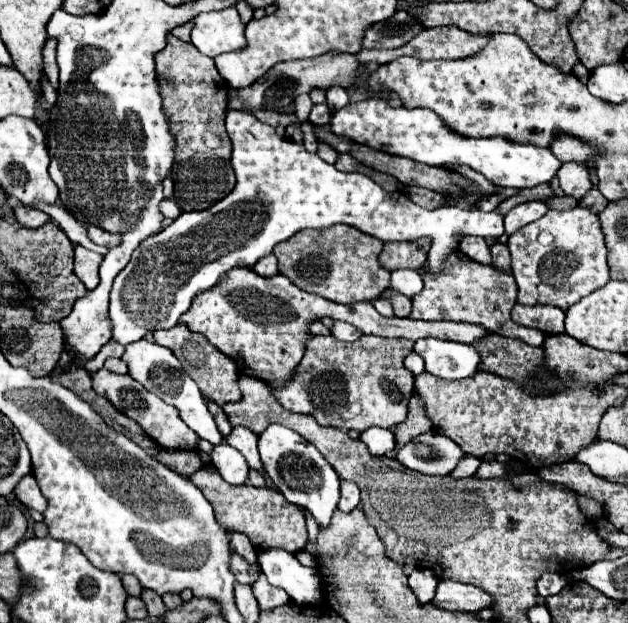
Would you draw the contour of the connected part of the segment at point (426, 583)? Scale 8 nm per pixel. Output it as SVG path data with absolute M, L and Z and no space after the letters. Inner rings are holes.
M415 568L415 572L409 576L409 586L415 592L417 600L421 604L427 604L435 596L437 578L435 578L433 570L429 570L429 568Z

